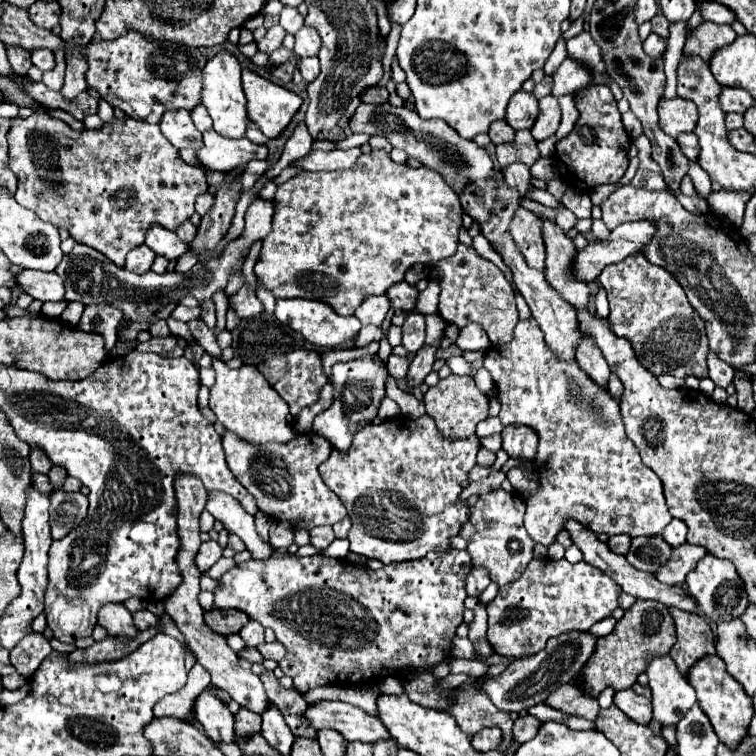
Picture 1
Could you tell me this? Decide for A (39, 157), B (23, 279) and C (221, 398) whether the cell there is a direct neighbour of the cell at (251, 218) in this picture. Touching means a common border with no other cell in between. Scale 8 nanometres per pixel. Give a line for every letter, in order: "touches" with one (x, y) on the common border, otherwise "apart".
A: touches (102, 253)
B: touches (63, 283)
C: apart

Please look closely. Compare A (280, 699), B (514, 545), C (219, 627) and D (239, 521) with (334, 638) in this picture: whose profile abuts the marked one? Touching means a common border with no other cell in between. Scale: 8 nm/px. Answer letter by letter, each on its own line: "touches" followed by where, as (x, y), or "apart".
A: touches (297, 691)
B: touches (469, 556)
C: touches (233, 608)
D: touches (262, 558)

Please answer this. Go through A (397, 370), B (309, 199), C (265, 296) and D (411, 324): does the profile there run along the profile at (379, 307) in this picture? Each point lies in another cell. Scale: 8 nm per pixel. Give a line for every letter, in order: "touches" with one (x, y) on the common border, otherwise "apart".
A: apart
B: touches (365, 299)
C: apart
D: apart

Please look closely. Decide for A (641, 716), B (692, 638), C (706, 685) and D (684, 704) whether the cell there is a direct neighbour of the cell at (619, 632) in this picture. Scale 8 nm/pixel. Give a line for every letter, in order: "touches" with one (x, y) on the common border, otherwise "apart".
A: touches (627, 687)
B: touches (674, 629)
C: apart
D: touches (653, 659)

